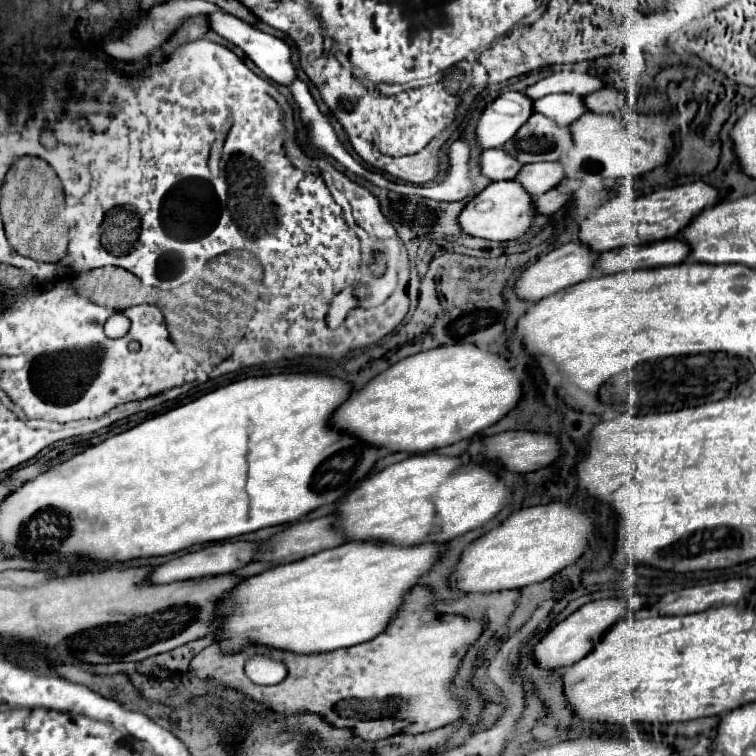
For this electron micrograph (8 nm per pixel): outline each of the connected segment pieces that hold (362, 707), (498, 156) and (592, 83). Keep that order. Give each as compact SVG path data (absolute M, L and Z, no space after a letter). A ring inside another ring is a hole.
M414 587L408 591L404 603L398 609L398 615L372 641L358 643L358 645L346 647L346 649L336 649L336 651L322 653L322 655L292 655L288 651L270 649L268 655L276 661L282 661L288 671L286 679L278 685L262 687L262 685L254 685L246 677L244 663L252 657L252 653L250 653L252 647L246 647L244 651L240 651L236 655L224 655L224 653L220 653L218 643L212 643L210 647L200 651L192 659L188 671L200 679L212 679L212 681L222 683L228 689L236 689L236 691L244 693L248 699L268 705L268 709L272 709L274 713L280 713L280 715L318 713L332 727L346 727L346 729L352 729L354 735L364 741L378 741L378 739L386 739L386 737L392 737L398 733L418 735L418 733L432 731L432 729L444 727L444 725L460 719L462 705L450 693L450 683L460 665L460 659L464 657L468 647L480 637L482 629L484 629L482 621L470 621L460 615L432 613L428 591L424 591L422 587Z
M500 149L482 151L478 163L480 163L480 173L490 181L514 179L516 171L520 171L522 167L522 163L516 163L516 159L510 159L510 155L504 155L504 151Z
M558 71L552 73L550 77L540 79L538 83L526 87L522 93L530 99L540 99L550 93L572 93L578 97L584 97L588 93L594 93L602 89L604 83L588 73L578 73L578 71Z

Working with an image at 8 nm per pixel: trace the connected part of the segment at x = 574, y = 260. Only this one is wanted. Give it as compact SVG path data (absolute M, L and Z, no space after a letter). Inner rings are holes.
M566 243L554 251L550 251L548 255L540 257L536 263L532 263L518 279L516 279L516 285L514 285L514 293L524 299L524 301L540 301L564 287L570 287L570 285L576 285L584 279L590 279L594 275L594 261L596 261L596 255L580 245L580 243Z

